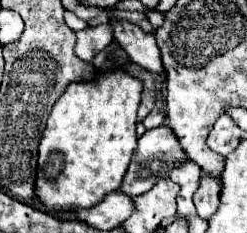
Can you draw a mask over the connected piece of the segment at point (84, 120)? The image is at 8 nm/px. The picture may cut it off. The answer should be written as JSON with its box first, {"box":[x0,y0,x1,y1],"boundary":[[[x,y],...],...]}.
{"box":[35,71,141,213],"boundary":[[[107,71],[89,83],[73,83],[67,87],[63,97],[59,97],[51,109],[45,131],[39,141],[37,177],[35,177],[35,197],[43,207],[65,213],[73,209],[89,209],[97,205],[107,193],[121,187],[127,167],[131,163],[133,151],[137,149],[135,121],[141,97],[141,81],[123,71]]]}

